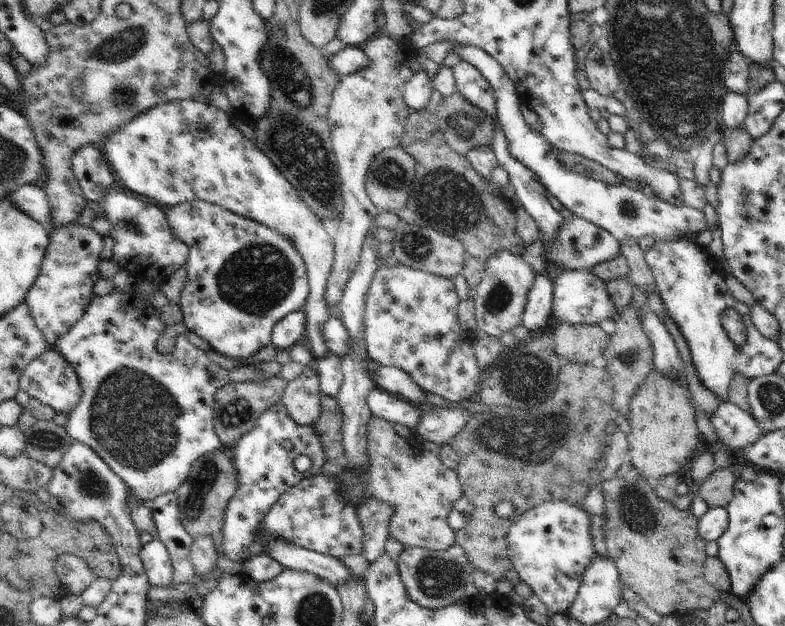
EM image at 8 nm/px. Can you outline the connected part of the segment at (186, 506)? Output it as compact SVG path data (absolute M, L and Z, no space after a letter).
M212 451L196 459L187 479L175 490L182 524L194 539L202 535L213 536L220 548L227 502L234 496L238 485L235 466L224 451Z

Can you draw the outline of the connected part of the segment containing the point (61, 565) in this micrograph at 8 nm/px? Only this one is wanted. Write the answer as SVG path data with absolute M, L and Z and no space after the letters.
M68 553L56 559L54 570L63 591L70 595L80 595L96 577L84 559Z

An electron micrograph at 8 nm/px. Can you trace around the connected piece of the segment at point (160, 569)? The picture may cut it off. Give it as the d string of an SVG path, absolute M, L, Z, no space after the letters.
M158 538L141 545L139 557L152 587L165 587L173 579L173 564L166 545Z

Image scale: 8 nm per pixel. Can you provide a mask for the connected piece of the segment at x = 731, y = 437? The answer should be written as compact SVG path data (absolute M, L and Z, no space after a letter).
M730 401L719 404L711 422L720 442L731 450L746 450L768 433L749 412Z

